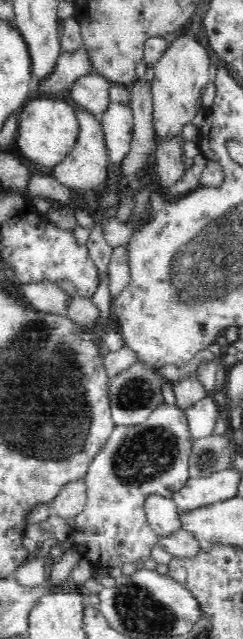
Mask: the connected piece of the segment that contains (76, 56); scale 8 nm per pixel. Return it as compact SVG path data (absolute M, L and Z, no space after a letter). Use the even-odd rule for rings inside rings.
M84 47L74 52L61 52L57 70L44 83L38 83L38 90L56 93L69 90L81 77L93 73L89 51Z

